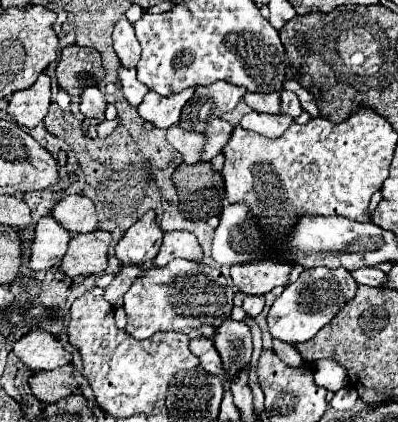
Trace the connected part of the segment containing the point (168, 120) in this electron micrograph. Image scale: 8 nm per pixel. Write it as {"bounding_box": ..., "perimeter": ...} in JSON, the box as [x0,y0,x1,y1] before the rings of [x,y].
{"bounding_box":[137,88,193,128],"perimeter":[[[187,88],[171,98],[161,98],[155,92],[149,92],[143,100],[143,104],[137,108],[139,116],[145,122],[151,122],[155,128],[171,128],[173,124],[177,124],[179,116],[181,116],[181,108],[185,106],[185,102],[193,96],[193,88]]]}

